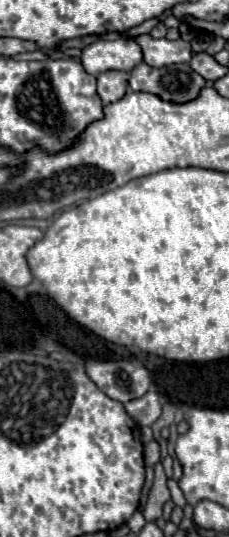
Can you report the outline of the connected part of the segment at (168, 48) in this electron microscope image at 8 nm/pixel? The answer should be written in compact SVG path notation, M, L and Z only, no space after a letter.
M141 35L135 39L143 49L143 59L151 67L165 67L171 63L187 63L193 57L191 45L183 39L153 39L151 35Z

